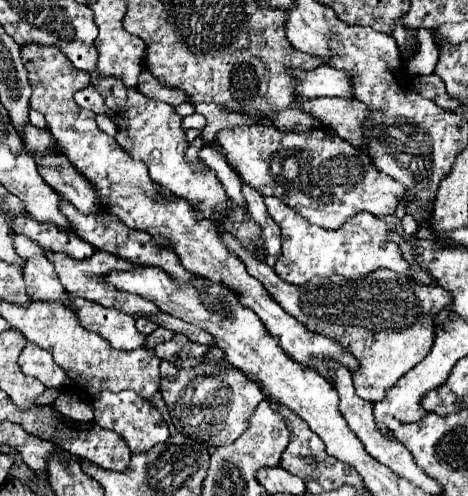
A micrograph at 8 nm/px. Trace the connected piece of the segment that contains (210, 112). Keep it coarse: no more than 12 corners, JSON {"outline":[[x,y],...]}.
{"outline":[[196,104],[196,112],[206,118],[200,132],[210,142],[218,130],[250,124],[216,104]]}

